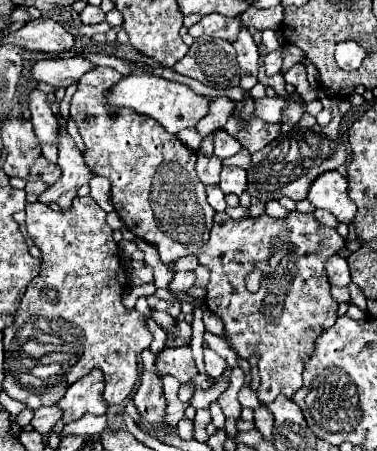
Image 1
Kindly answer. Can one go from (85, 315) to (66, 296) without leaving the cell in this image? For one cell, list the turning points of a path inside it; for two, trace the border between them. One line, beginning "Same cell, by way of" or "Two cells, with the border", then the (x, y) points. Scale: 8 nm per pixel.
Same cell, by way of (78, 306)

